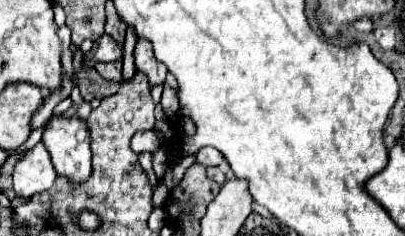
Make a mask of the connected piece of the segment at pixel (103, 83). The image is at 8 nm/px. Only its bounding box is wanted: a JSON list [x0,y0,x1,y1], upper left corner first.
[74,50,124,102]

